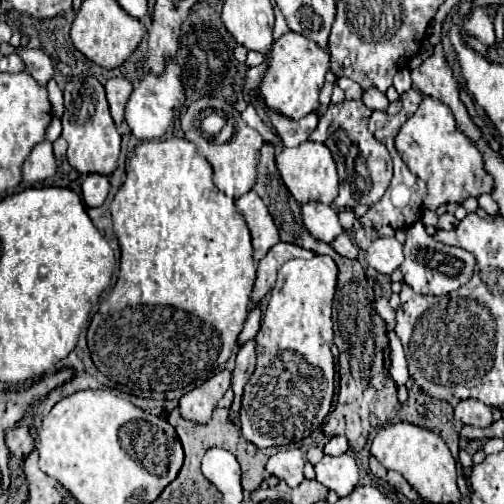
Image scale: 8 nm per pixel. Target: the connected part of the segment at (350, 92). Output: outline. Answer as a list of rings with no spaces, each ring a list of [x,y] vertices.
[[[340,79],[338,87],[346,93],[346,99],[360,99],[362,97],[362,87],[358,87],[358,83],[350,81],[350,79]]]

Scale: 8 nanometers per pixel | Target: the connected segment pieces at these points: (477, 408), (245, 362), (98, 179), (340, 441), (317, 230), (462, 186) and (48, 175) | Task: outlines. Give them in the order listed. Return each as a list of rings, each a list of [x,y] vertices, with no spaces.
[[[478,399],[460,401],[454,409],[454,417],[464,425],[472,425],[472,427],[490,427],[494,423],[492,407],[484,405]]]
[[[254,341],[246,343],[238,355],[236,355],[236,367],[232,371],[232,391],[234,391],[234,403],[230,407],[230,421],[236,423],[238,411],[240,411],[240,399],[242,399],[242,389],[246,381],[254,373],[254,363],[256,363],[256,353],[254,353]]]
[[[88,175],[88,179],[82,183],[82,197],[88,207],[100,207],[106,201],[108,195],[108,177],[104,175]]]
[[[344,435],[332,437],[332,439],[326,443],[326,447],[324,447],[324,453],[328,453],[328,455],[342,455],[342,453],[346,453],[346,451],[348,451],[348,439],[346,439]]]
[[[322,203],[302,205],[302,219],[310,235],[324,243],[332,243],[338,235],[344,233],[344,227],[338,221],[338,211],[330,205]]]
[[[422,99],[418,111],[400,127],[400,133],[396,135],[396,151],[408,169],[426,183],[426,209],[438,209],[446,203],[462,203],[466,197],[480,197],[482,193],[492,191],[492,179],[482,167],[480,151],[456,129],[452,111],[438,99]]]
[[[42,141],[30,153],[30,159],[24,163],[24,181],[26,183],[44,183],[56,175],[56,159],[52,153],[52,143]]]

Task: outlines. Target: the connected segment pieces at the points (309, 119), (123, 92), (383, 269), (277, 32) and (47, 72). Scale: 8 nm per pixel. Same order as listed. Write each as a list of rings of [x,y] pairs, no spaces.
[[[264,105],[264,109],[268,113],[270,123],[278,131],[278,135],[282,137],[282,141],[284,141],[286,147],[298,147],[304,141],[308,141],[310,133],[314,131],[314,127],[318,123],[318,115],[316,113],[310,113],[310,115],[302,117],[300,121],[294,121],[290,117],[286,117],[286,115],[282,115],[282,113],[266,107],[266,105]]]
[[[114,77],[114,79],[108,79],[106,85],[106,97],[108,97],[108,103],[110,103],[110,111],[112,111],[112,119],[116,125],[122,123],[124,119],[124,107],[126,107],[126,101],[132,93],[132,85],[130,81],[122,79],[122,77]]]
[[[378,237],[366,249],[368,265],[384,275],[390,275],[402,263],[402,259],[402,245],[394,237]]]
[[[274,5],[274,15],[276,15],[276,25],[274,25],[274,41],[278,41],[284,33],[288,33],[288,25],[286,25],[286,19],[282,15],[282,11],[278,9],[278,5]]]
[[[24,47],[16,49],[16,53],[22,55],[22,59],[24,59],[24,63],[26,63],[26,71],[28,71],[42,87],[46,87],[48,81],[54,77],[54,67],[52,67],[50,57],[48,57],[44,51],[40,51],[40,49],[24,49]]]

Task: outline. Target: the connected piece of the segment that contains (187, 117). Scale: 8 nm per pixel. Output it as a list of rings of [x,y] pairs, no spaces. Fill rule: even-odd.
[[[202,97],[202,99],[194,101],[194,103],[188,107],[188,111],[182,115],[180,121],[182,121],[182,131],[184,131],[186,139],[192,141],[192,143],[198,147],[198,151],[210,161],[210,165],[212,165],[212,169],[214,169],[214,183],[216,183],[216,187],[218,187],[220,191],[228,193],[228,183],[232,183],[232,187],[234,187],[234,199],[238,199],[238,195],[244,195],[246,191],[250,191],[250,189],[254,187],[254,183],[256,183],[256,165],[258,165],[258,161],[260,161],[260,149],[262,149],[262,145],[264,145],[264,139],[262,139],[262,135],[260,135],[256,129],[252,129],[252,127],[248,127],[248,125],[244,123],[244,119],[240,117],[240,113],[238,113],[230,103],[220,101],[220,99],[214,99],[214,97]],[[206,107],[220,107],[224,113],[228,113],[228,117],[234,117],[236,133],[234,133],[234,137],[232,137],[228,143],[224,143],[224,145],[214,145],[214,143],[210,143],[210,141],[202,135],[202,131],[200,131],[200,127],[198,127],[198,115],[200,115],[200,111],[206,109]]]

